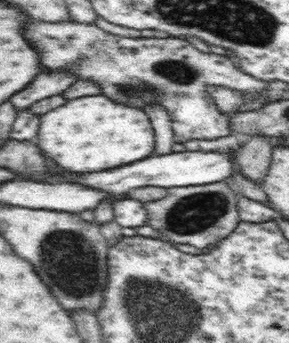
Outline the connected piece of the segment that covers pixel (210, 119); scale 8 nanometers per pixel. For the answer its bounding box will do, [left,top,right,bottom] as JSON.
[29,22,272,143]

